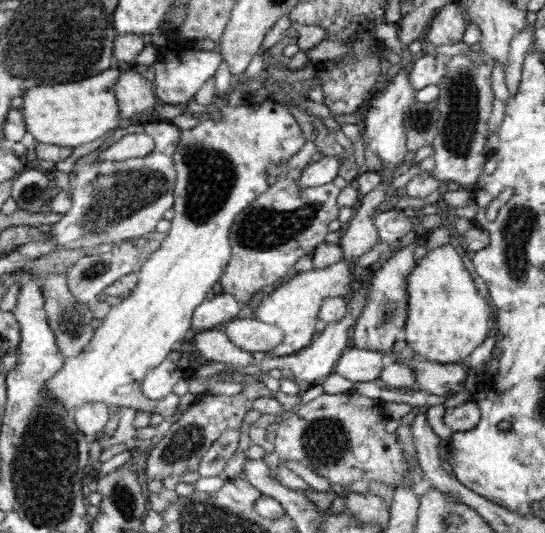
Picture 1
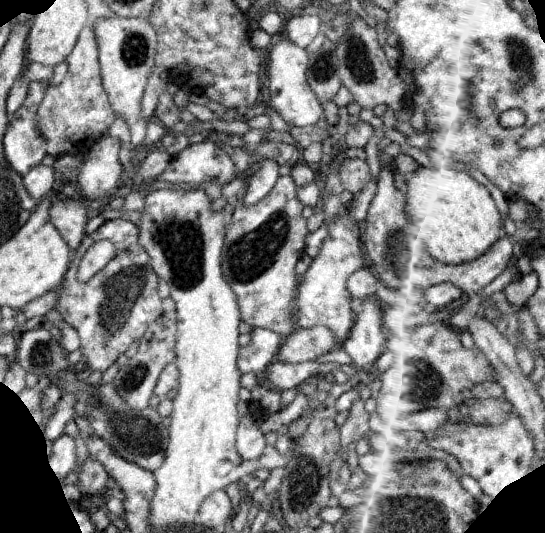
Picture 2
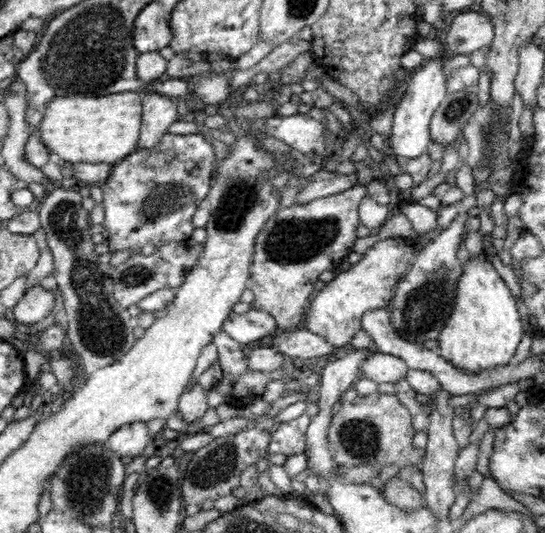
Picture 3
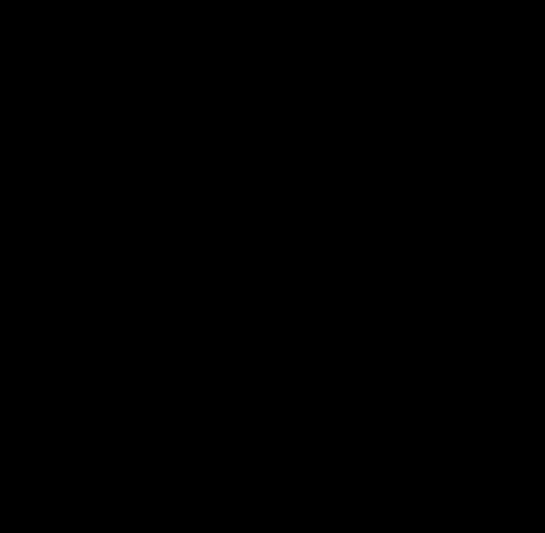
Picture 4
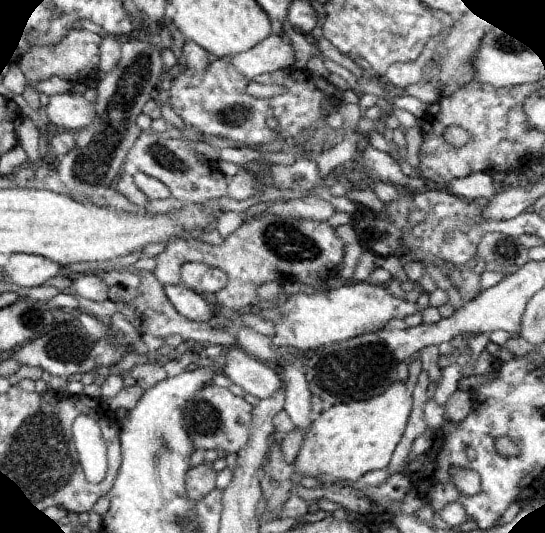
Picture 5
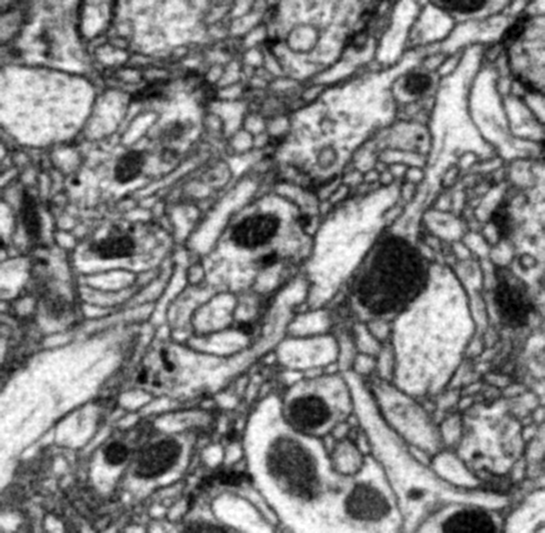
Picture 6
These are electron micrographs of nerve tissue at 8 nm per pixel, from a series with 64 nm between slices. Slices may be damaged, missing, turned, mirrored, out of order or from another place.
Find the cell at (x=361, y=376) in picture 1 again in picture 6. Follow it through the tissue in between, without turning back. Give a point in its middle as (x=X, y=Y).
(x=304, y=353)

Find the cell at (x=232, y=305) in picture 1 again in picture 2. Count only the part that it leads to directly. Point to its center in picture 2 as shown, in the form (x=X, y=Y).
(x=263, y=350)

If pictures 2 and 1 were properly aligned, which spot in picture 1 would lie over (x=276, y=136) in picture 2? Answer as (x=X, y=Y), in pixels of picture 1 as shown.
(x=350, y=145)

